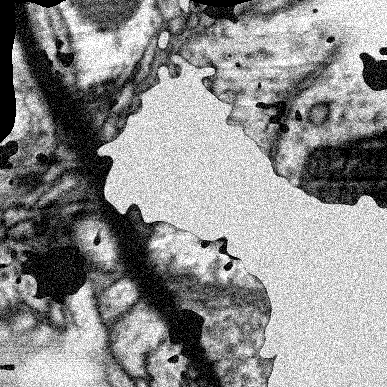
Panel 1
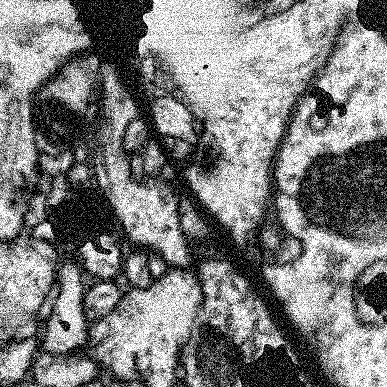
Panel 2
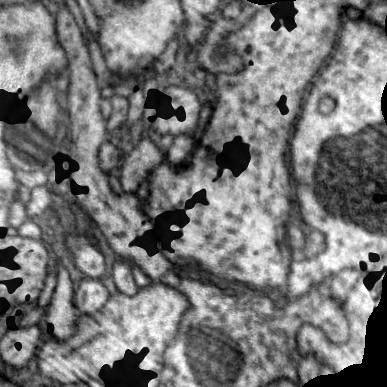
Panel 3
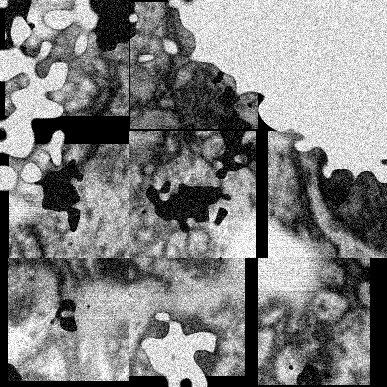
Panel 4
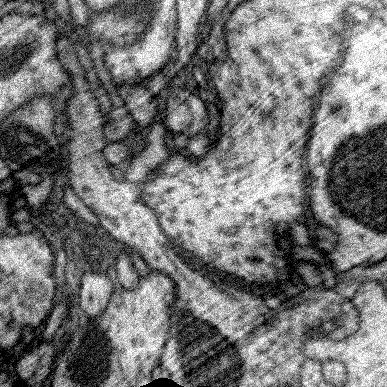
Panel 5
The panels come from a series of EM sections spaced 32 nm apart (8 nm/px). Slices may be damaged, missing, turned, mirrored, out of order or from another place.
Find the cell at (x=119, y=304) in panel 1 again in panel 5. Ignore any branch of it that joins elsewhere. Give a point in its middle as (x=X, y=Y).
(x=95, y=293)

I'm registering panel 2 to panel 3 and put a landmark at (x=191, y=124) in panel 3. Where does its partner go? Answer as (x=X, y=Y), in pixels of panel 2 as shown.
(x=186, y=129)

